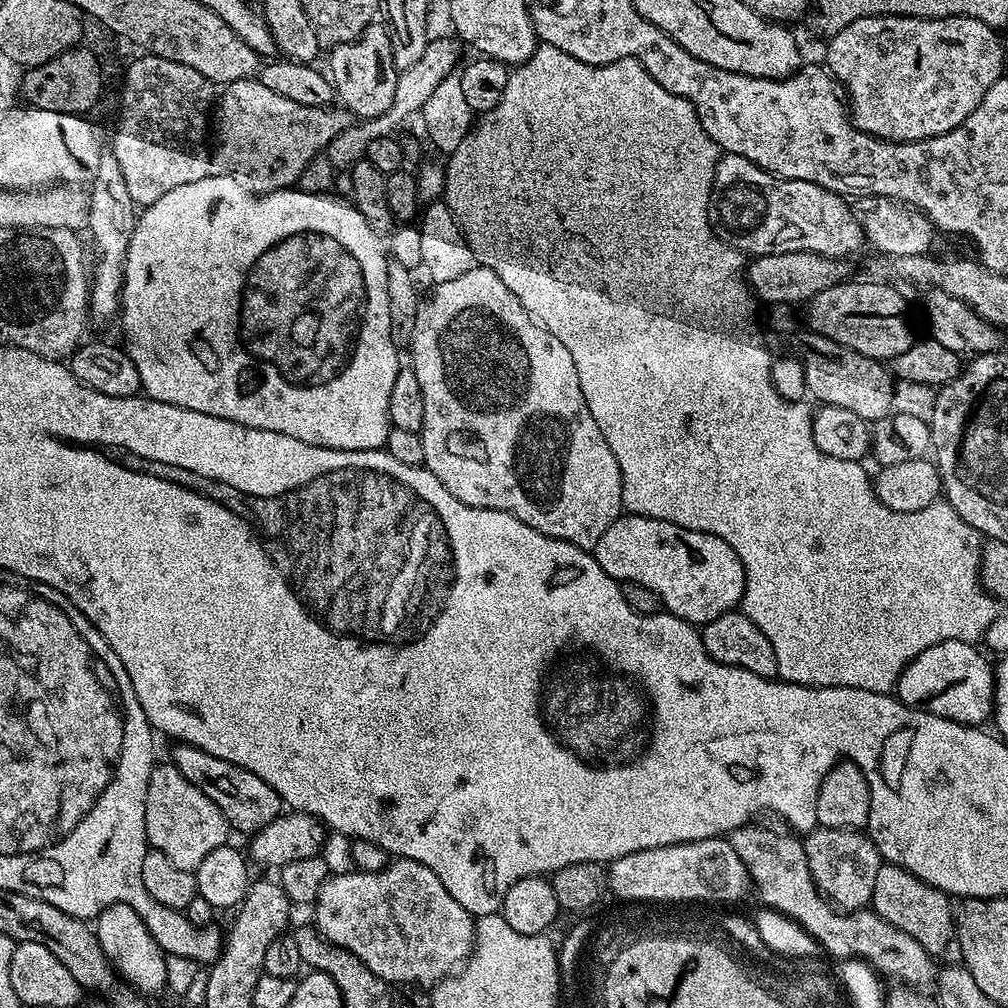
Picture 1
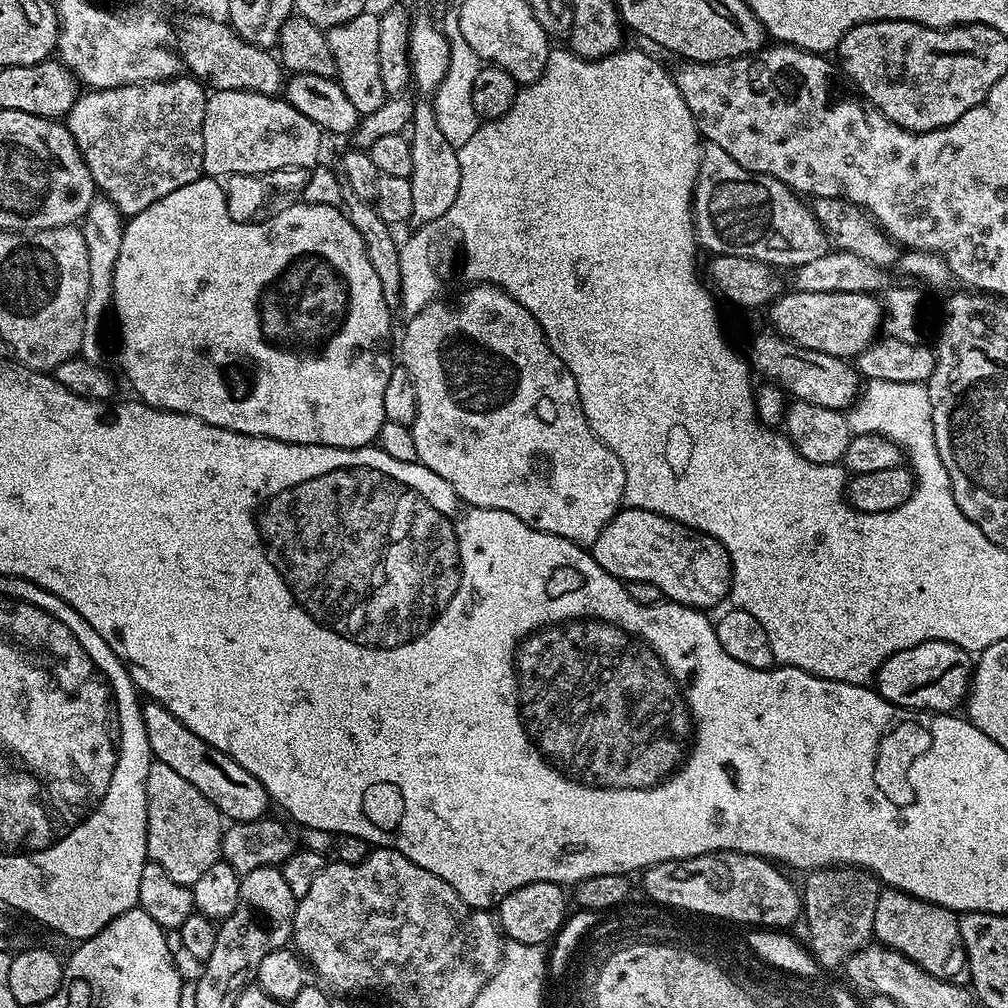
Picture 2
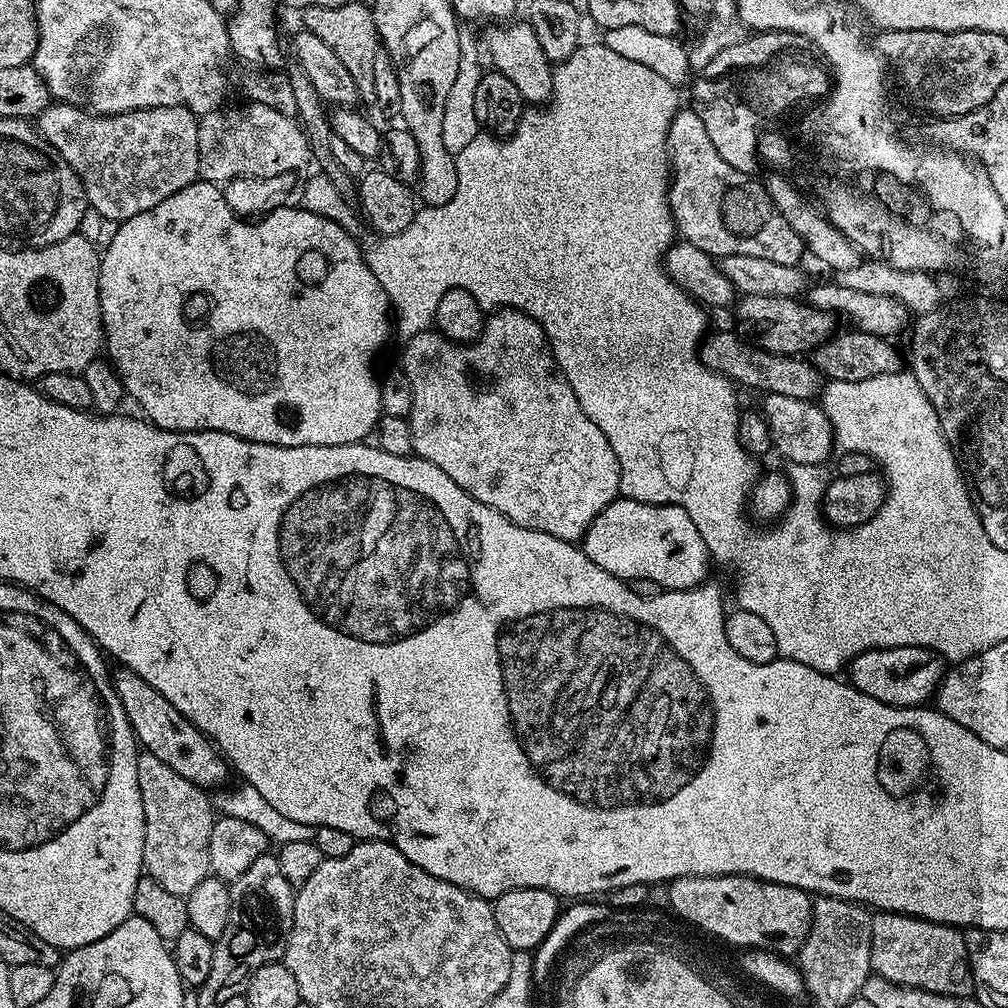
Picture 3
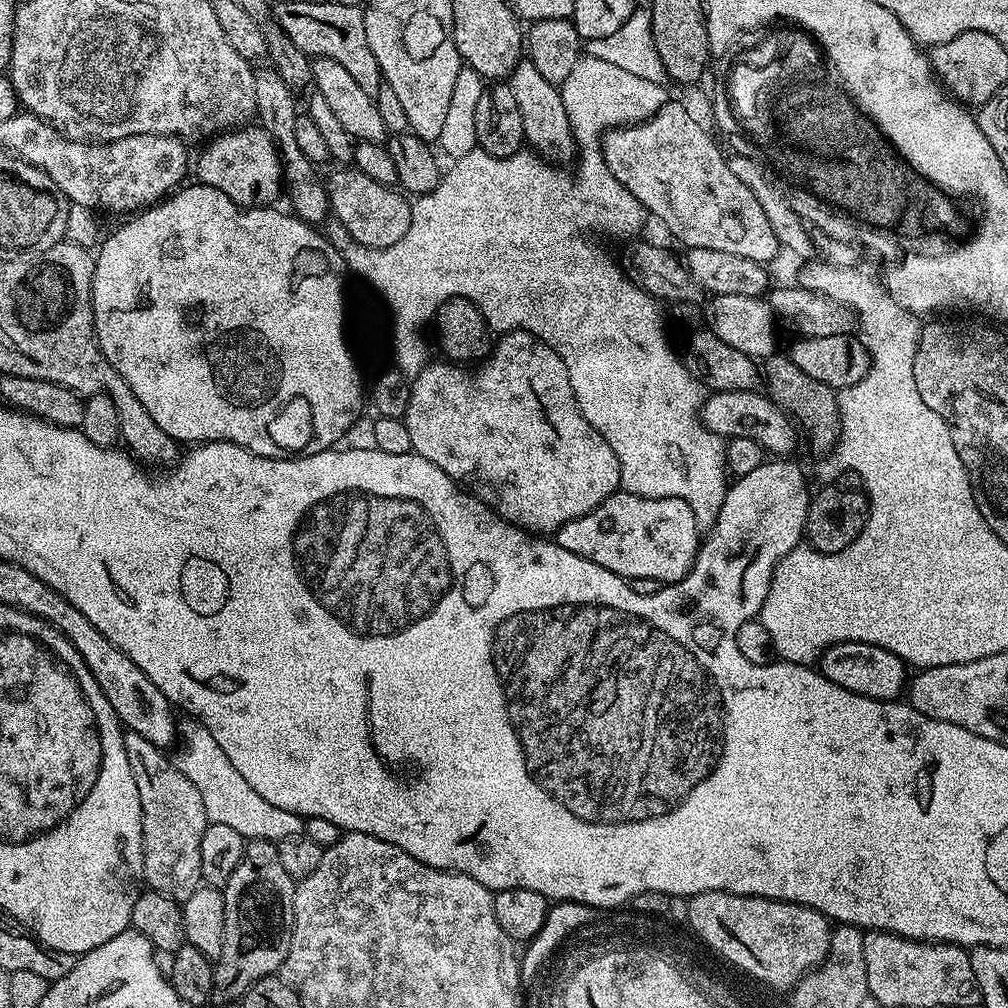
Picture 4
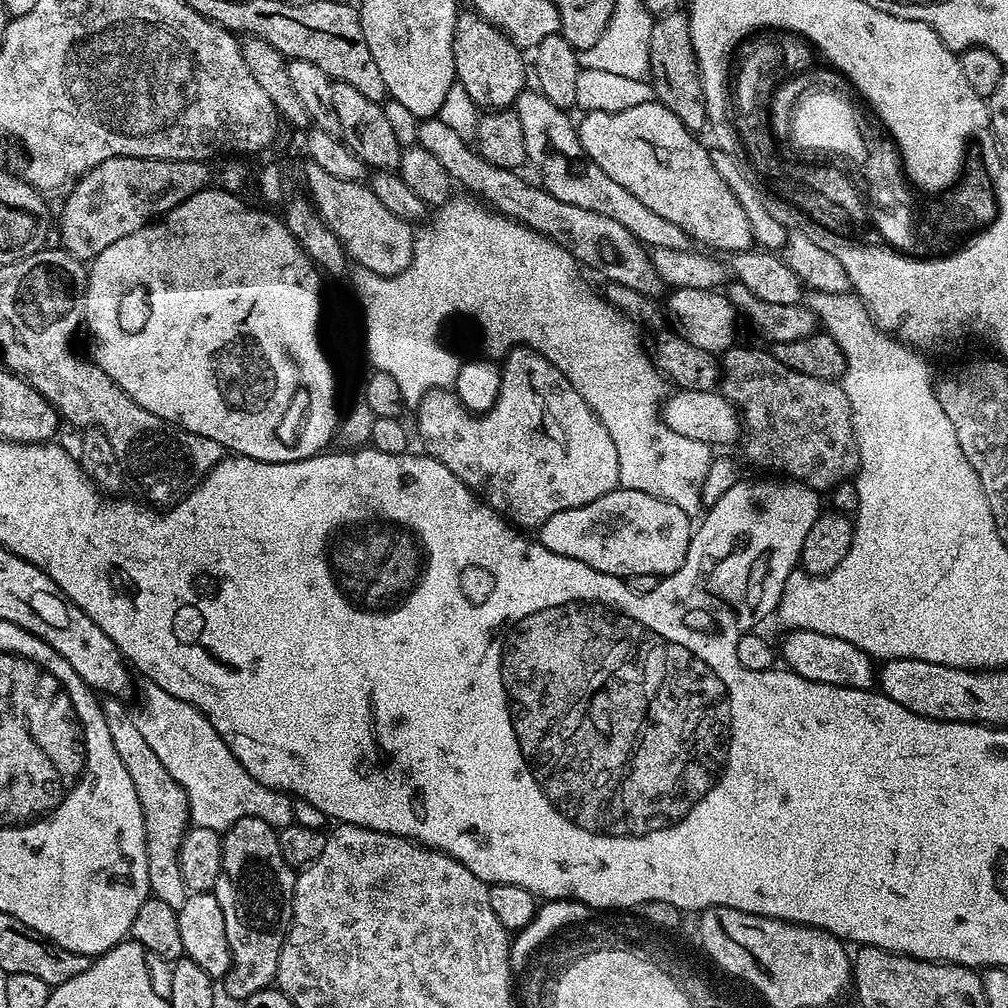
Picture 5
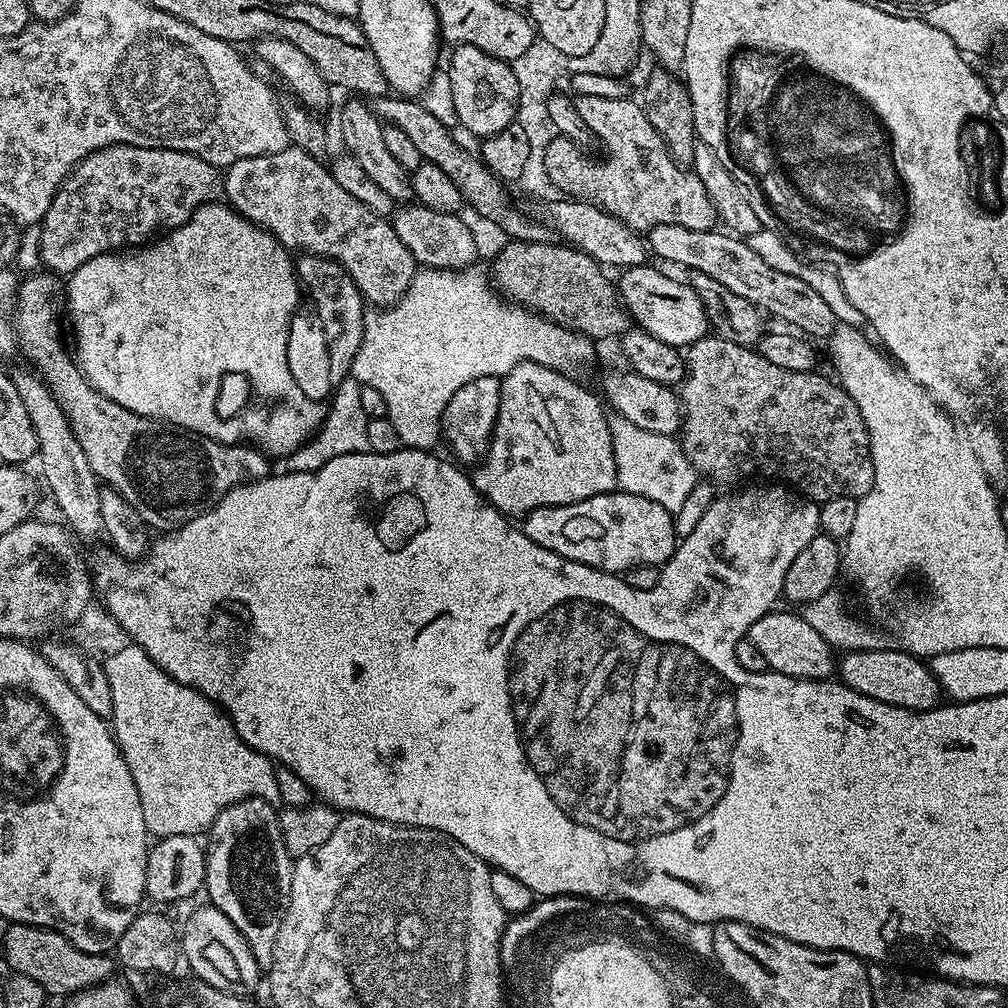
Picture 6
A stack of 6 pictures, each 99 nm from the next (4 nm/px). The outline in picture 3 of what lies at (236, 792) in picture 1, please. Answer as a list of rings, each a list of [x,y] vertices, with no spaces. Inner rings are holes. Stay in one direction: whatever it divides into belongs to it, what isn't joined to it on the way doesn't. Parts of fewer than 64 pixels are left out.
[[[120,670],[120,673],[117,671],[113,675],[112,684],[116,687],[118,698],[126,710],[132,733],[143,751],[166,762],[166,766],[170,766],[174,774],[182,774],[182,778],[186,778],[186,782],[194,782],[194,786],[205,790],[221,787],[219,784],[227,778],[228,772],[230,776],[230,768],[223,755],[208,737],[203,736],[178,710],[174,710],[172,703],[162,698],[162,694],[158,694],[158,690],[154,690],[154,686],[146,682],[146,678]]]

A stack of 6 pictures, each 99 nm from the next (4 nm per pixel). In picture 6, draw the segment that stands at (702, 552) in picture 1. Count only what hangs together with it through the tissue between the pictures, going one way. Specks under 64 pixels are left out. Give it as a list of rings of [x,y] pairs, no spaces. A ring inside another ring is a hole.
[[[619,490],[598,494],[582,502],[563,504],[557,508],[535,508],[533,512],[523,517],[522,530],[526,538],[530,538],[530,542],[538,542],[538,546],[549,548],[562,558],[582,562],[586,566],[598,569],[599,572],[613,574],[623,574],[634,566],[647,564],[663,566],[675,554],[678,543],[673,513],[658,506],[658,502],[650,502],[650,498],[642,498],[638,494]]]

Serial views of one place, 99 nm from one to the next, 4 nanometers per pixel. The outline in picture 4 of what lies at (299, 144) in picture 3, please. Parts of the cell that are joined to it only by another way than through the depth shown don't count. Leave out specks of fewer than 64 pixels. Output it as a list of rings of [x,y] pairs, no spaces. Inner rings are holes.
[[[244,126],[214,136],[194,162],[195,179],[204,185],[221,190],[240,207],[252,207],[252,196],[272,197],[282,188],[283,164],[276,143],[268,132],[258,126]]]

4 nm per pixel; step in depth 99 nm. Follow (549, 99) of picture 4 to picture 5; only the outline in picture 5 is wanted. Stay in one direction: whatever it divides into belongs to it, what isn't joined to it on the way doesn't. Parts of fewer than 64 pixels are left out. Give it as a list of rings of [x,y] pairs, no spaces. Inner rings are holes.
[[[525,90],[516,99],[514,110],[522,124],[527,161],[534,164],[542,178],[541,185],[548,193],[553,194],[554,198],[594,213],[606,214],[607,217],[622,222],[645,247],[691,249],[691,236],[680,226],[654,213],[638,201],[630,190],[619,185],[600,166],[585,157],[584,148],[580,145],[579,131],[575,123],[572,124],[569,118],[571,115],[565,109],[554,106],[539,91]]]

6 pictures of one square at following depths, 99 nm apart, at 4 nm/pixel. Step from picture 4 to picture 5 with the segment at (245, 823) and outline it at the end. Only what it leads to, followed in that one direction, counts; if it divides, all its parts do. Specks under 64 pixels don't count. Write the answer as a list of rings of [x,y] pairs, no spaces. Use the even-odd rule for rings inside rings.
[[[156,684],[144,686],[142,706],[136,712],[136,725],[184,790],[188,800],[189,819],[198,828],[224,833],[242,818],[256,817],[277,830],[294,822],[293,799],[287,794],[258,783],[235,758],[214,726],[193,704],[168,694]]]

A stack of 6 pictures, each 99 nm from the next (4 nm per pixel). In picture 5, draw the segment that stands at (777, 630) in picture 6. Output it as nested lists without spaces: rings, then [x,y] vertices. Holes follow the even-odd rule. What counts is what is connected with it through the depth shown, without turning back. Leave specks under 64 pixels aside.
[[[793,628],[783,634],[784,641],[781,642],[780,648],[778,644],[778,652],[782,660],[788,663],[788,672],[796,672],[810,682],[822,682],[839,688],[873,687],[873,657],[867,656],[862,649],[854,646],[854,642],[846,642],[846,638],[834,638],[830,634],[818,634],[814,630],[801,628]]]

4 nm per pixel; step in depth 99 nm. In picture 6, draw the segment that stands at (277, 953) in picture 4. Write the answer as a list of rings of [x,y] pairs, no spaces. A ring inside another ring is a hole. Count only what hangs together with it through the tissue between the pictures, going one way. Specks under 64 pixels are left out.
[[[250,797],[226,806],[206,833],[206,855],[208,861],[204,888],[208,892],[207,899],[212,907],[222,910],[222,914],[226,914],[226,918],[238,926],[259,964],[271,965],[278,926],[282,926],[282,918],[288,908],[294,863],[293,856],[286,850],[286,842],[282,842],[279,811],[272,802],[260,797]]]

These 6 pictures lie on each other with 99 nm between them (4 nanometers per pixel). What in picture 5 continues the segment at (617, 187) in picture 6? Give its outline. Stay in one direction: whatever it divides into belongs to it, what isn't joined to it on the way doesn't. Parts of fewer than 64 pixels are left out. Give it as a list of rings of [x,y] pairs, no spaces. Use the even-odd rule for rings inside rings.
[[[653,99],[638,106],[630,106],[630,110],[584,112],[582,118],[584,121],[579,121],[578,131],[585,157],[600,166],[619,185],[630,190],[643,205],[667,221],[680,226],[697,245],[709,244],[712,248],[721,248],[726,254],[744,252],[753,247],[754,241],[746,210],[742,210],[730,186],[726,186],[718,170],[714,170],[712,152],[704,149],[696,141],[697,137],[689,132],[673,112],[666,110],[666,106]]]

